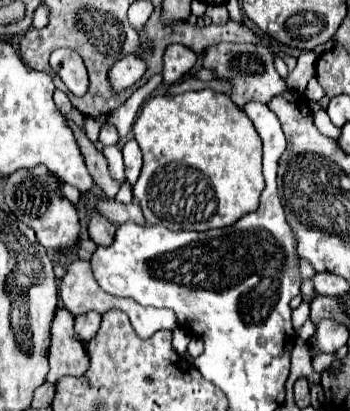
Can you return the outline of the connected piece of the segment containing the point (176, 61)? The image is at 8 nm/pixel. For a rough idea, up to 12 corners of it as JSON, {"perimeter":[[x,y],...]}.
{"perimeter":[[170,45],[164,53],[164,85],[176,83],[196,63],[194,51]]}

